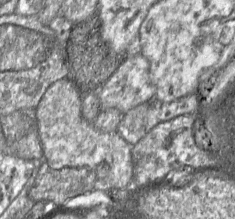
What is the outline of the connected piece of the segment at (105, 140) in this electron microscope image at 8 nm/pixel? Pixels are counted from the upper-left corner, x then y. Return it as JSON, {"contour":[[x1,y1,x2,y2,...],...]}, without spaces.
{"contour":[[68,78,54,82,37,105,36,126,43,151,43,161,51,168,90,168,107,163,110,172,104,178,110,190,126,189,132,183,132,147,117,132,100,132,88,123,81,114,83,94]]}

